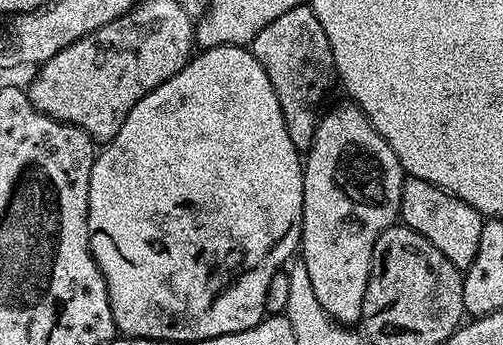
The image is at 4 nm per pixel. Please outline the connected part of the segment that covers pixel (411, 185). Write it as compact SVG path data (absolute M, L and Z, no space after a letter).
M410 178L402 186L400 220L406 227L428 238L428 242L432 242L432 246L436 246L436 250L440 250L440 254L452 262L452 266L459 270L472 266L476 252L480 250L480 230L484 217L481 212L468 206L468 202L448 194L440 186L432 186L432 182Z

